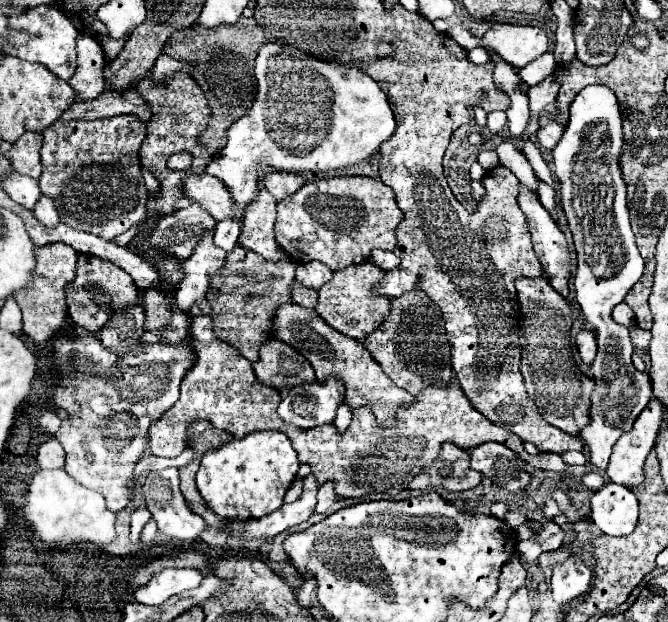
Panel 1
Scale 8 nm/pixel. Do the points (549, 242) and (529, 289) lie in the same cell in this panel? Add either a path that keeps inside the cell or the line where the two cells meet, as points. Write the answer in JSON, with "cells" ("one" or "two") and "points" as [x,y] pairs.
{"cells":"two","points":[[543,275],[548,279],[548,282],[552,285],[552,288],[554,288],[554,290],[556,290],[558,294],[561,294],[563,297],[565,297]]}

